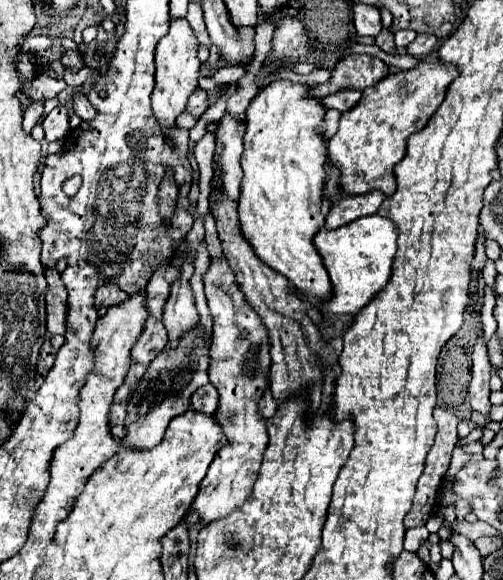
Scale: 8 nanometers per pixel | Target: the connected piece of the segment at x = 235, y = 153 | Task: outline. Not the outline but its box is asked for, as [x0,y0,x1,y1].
[215,114,245,200]

